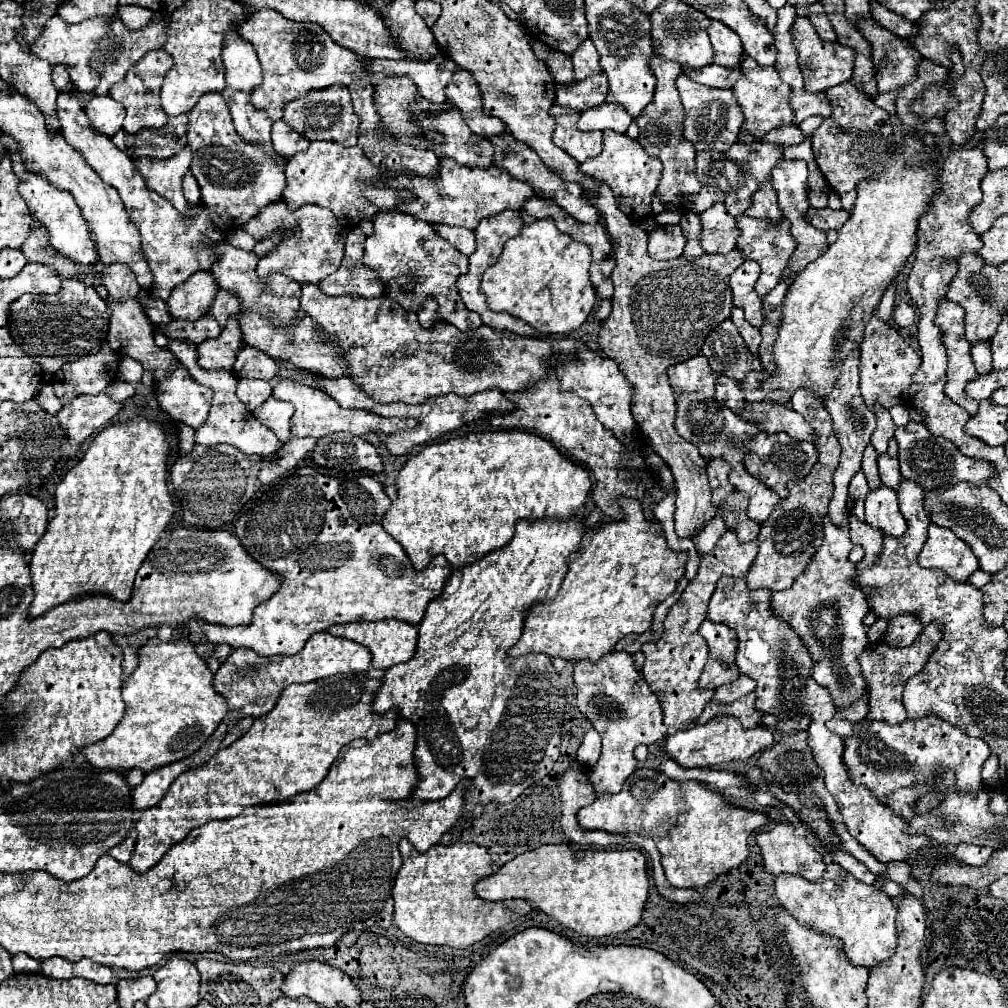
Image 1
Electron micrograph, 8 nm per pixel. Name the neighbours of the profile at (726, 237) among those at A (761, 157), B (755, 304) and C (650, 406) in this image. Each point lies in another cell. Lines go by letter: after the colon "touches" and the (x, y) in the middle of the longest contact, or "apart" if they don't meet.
A: touches (725, 208)
B: apart
C: touches (721, 253)

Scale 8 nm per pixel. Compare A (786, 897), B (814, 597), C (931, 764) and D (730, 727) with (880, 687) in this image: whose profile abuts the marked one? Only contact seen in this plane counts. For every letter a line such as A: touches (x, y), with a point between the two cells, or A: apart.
A: apart
B: touches (860, 668)
C: touches (886, 721)
D: apart

